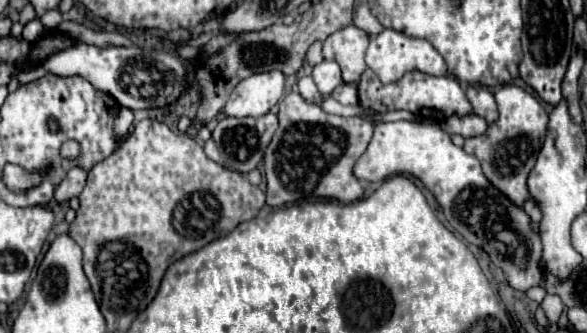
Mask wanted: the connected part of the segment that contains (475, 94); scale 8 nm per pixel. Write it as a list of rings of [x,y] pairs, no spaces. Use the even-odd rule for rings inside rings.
[[[469,86],[467,88],[467,98],[473,106],[473,114],[481,116],[483,120],[487,120],[489,124],[493,124],[497,120],[497,104],[495,98],[489,90],[485,90],[485,86]]]

